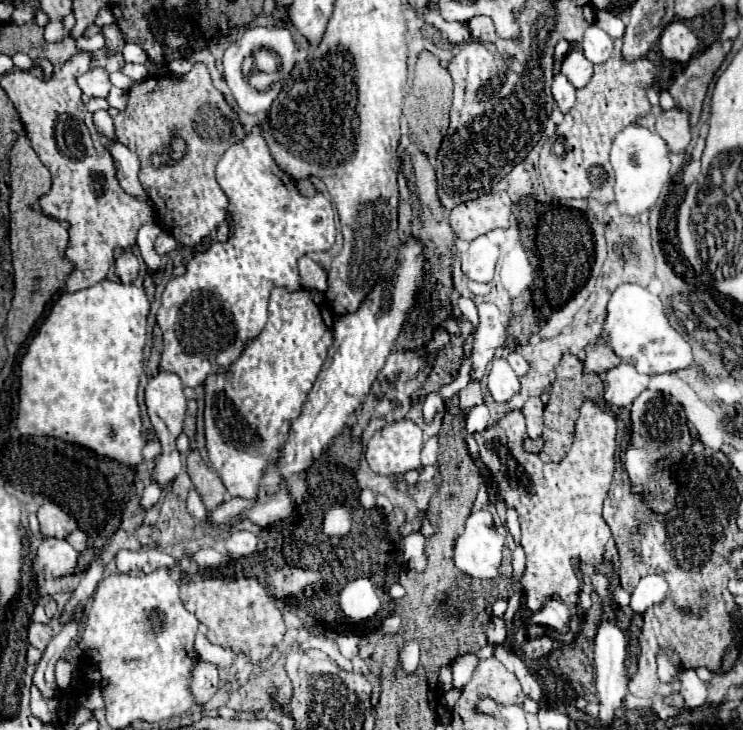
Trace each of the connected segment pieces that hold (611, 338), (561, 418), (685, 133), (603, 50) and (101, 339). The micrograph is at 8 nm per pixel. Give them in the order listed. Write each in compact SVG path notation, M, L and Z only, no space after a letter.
M624 283L612 293L608 303L606 329L608 343L614 349L614 353L624 361L630 361L638 373L674 373L678 369L690 367L694 361L690 343L670 325L662 301L640 285Z
M562 357L560 365L556 367L556 381L552 385L552 391L550 391L550 399L546 403L546 409L544 409L544 449L540 453L540 457L544 461L560 461L570 445L572 445L572 439L574 439L574 421L578 417L578 407L582 405L584 399L592 399L592 401L598 401L602 399L604 395L604 381L600 375L588 375L584 373L584 363L578 359L578 357Z
M680 107L662 111L656 119L656 133L666 141L668 149L672 153L684 151L692 139L688 113L684 113L684 109L680 109Z
M590 25L590 27L586 29L584 41L582 41L584 55L586 55L592 63L604 63L604 61L612 55L614 39L619 38L612 38L606 31L602 31L598 25Z
M100 281L94 287L64 293L42 323L38 335L30 341L20 361L20 395L18 431L22 435L46 435L92 449L124 465L138 467L142 457L142 421L136 401L138 379L142 373L142 351L146 341L146 317L150 301L140 287Z

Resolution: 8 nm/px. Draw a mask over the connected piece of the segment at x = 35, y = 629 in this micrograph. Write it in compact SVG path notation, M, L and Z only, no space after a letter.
M32 623L30 629L28 629L28 643L40 651L46 649L46 645L53 638L53 631L50 625L44 625L44 623Z

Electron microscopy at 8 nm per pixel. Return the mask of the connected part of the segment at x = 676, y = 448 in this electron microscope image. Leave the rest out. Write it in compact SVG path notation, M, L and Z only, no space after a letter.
M646 389L632 403L630 417L632 417L632 443L626 449L624 465L632 481L632 491L646 493L648 495L646 501L654 511L668 513L674 507L678 491L676 483L670 477L670 467L688 453L692 441L686 425L686 415L674 397Z

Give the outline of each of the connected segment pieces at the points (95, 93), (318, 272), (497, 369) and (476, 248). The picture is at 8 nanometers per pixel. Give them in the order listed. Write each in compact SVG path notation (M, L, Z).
M98 67L80 75L78 85L88 97L106 97L110 87L112 87L108 81L108 73L104 69L98 69Z
M305 255L298 260L297 266L304 287L326 291L326 271L316 265L316 261Z
M506 359L492 361L486 383L488 383L488 391L494 397L494 401L508 401L520 389L518 375L512 371Z
M486 235L474 239L464 253L460 253L462 271L468 279L488 283L492 281L496 259L498 259L498 245L494 245Z

